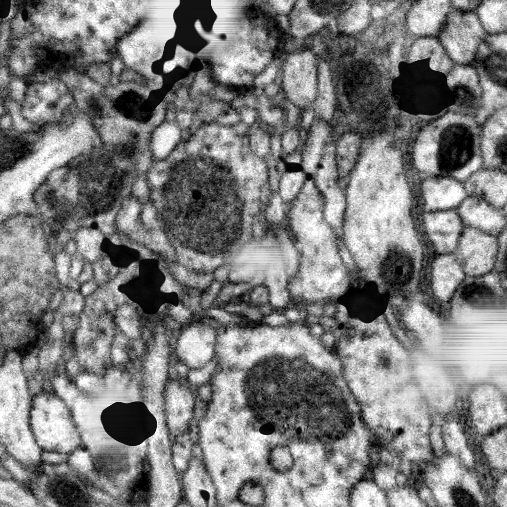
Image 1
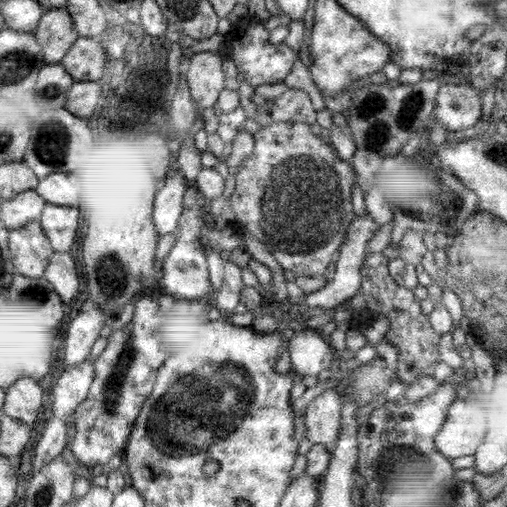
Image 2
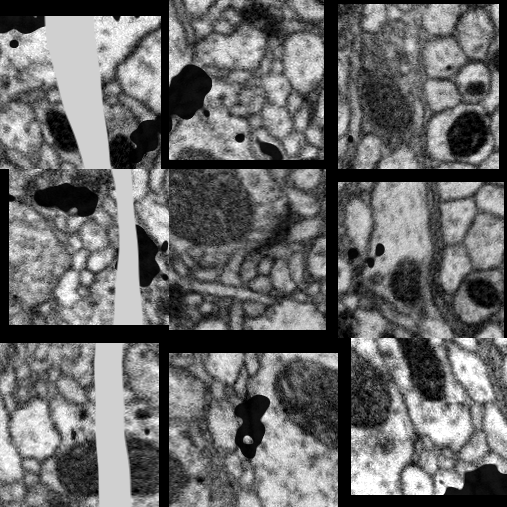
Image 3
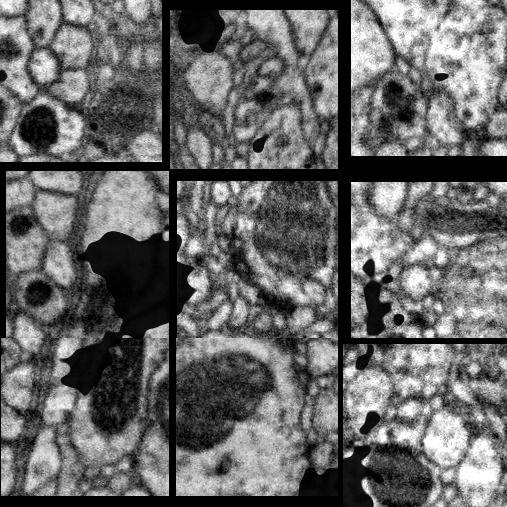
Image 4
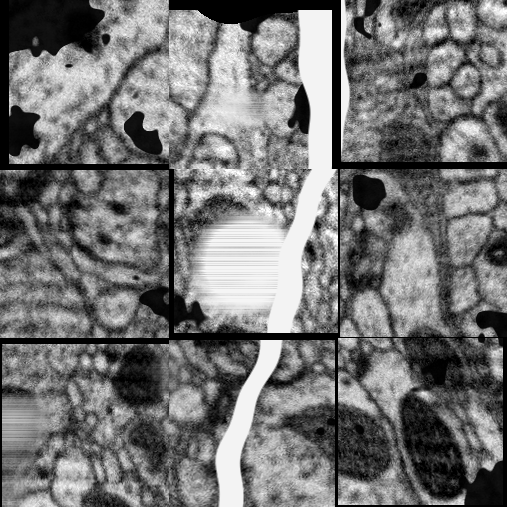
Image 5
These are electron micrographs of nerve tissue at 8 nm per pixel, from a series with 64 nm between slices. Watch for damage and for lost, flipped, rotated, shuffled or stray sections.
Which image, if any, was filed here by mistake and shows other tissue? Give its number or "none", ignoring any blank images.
none

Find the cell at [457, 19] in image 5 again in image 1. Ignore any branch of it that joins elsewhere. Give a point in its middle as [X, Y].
[464, 33]

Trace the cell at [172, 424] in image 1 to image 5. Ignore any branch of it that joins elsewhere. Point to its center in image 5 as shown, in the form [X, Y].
[195, 490]

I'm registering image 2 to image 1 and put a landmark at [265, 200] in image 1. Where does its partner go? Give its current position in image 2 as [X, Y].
[239, 198]

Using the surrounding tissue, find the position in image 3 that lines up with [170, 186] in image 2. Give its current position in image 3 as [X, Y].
[354, 196]

